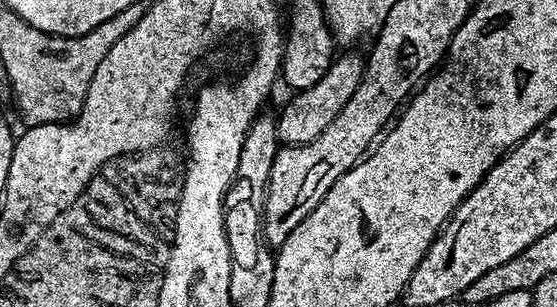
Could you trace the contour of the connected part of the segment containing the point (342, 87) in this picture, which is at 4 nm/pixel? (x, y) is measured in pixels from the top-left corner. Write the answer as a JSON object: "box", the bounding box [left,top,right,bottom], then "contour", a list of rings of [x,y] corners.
{"box":[277,51,365,145],"contour":[[[354,51],[341,52],[330,62],[328,71],[312,87],[295,92],[294,96],[277,114],[278,140],[284,145],[310,144],[319,137],[322,130],[344,109],[345,103],[355,94],[356,87],[362,82],[365,58]]]}

